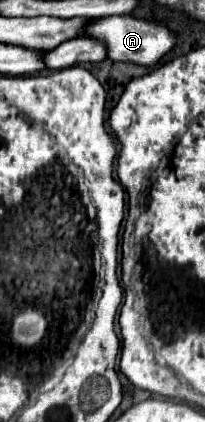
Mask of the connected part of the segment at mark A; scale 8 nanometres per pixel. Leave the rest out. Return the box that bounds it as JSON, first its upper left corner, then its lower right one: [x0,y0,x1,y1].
[84,16,176,66]

